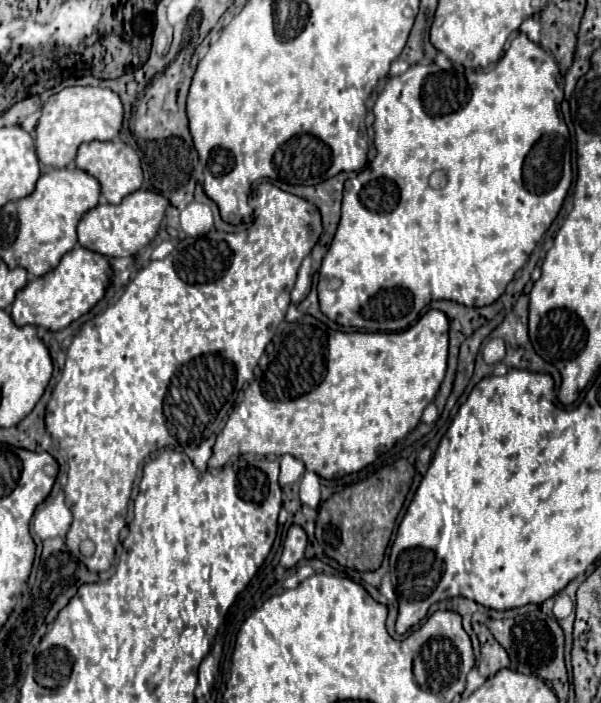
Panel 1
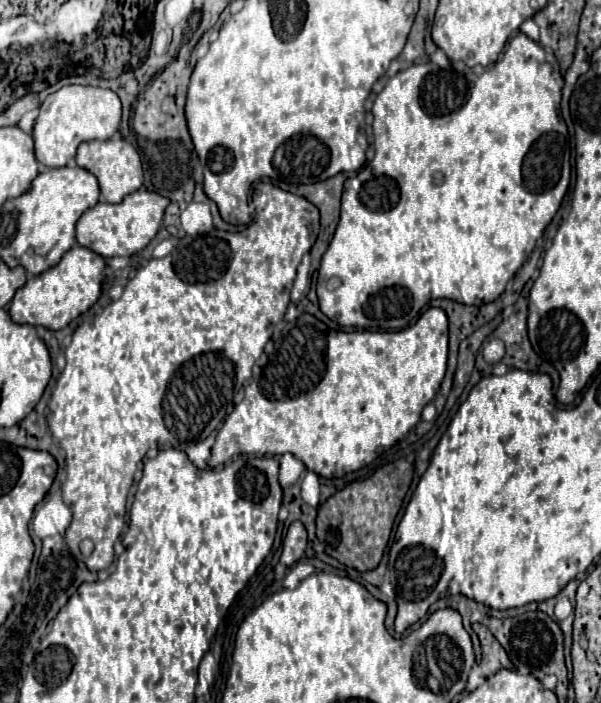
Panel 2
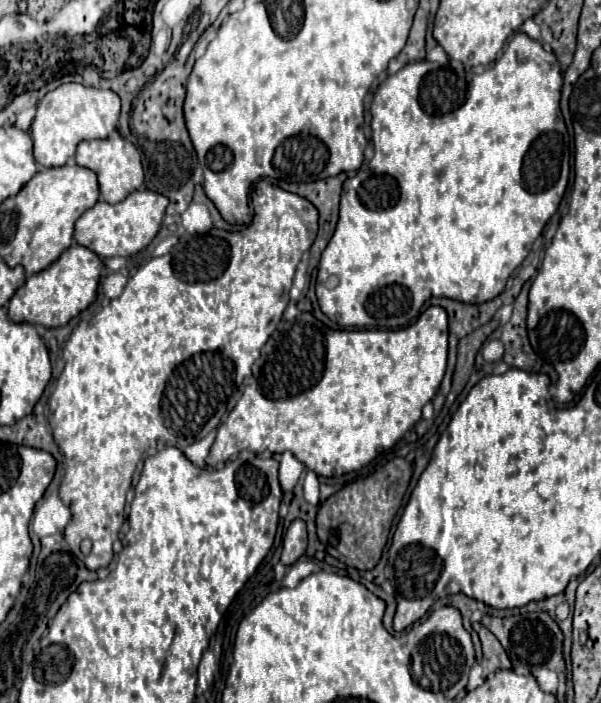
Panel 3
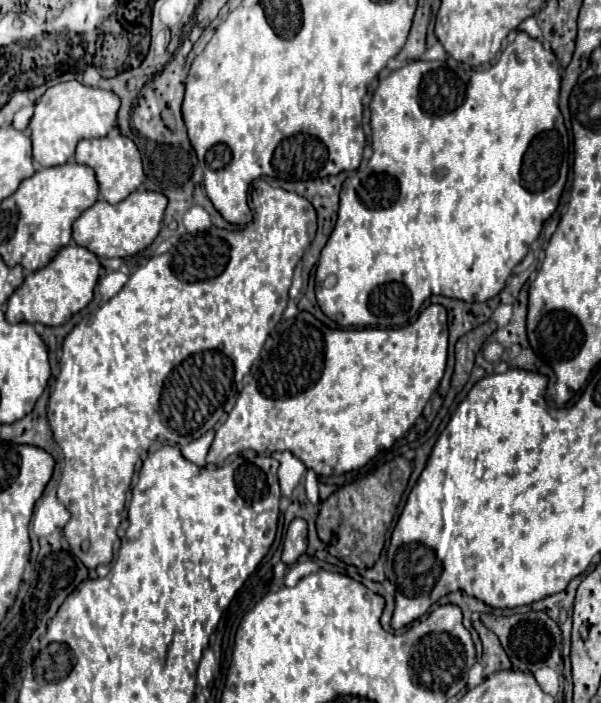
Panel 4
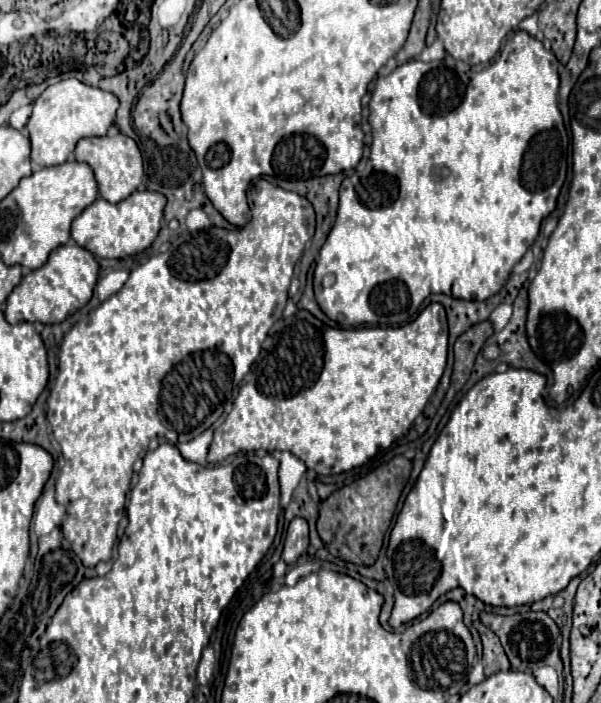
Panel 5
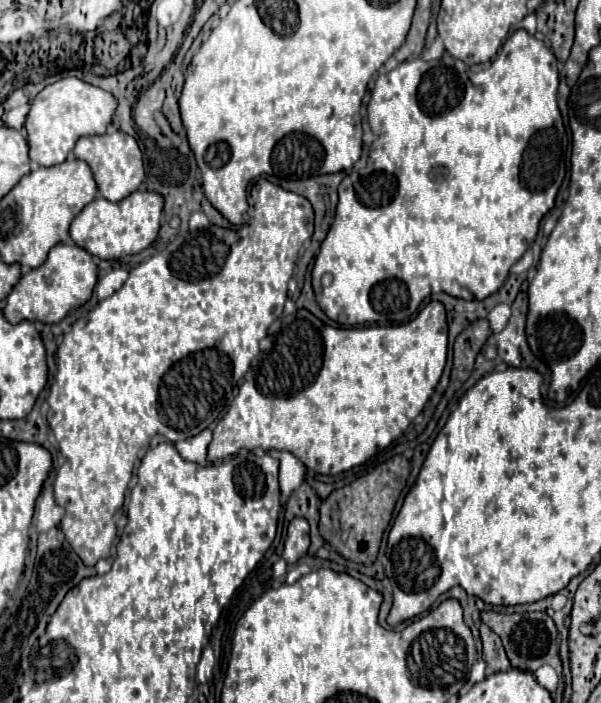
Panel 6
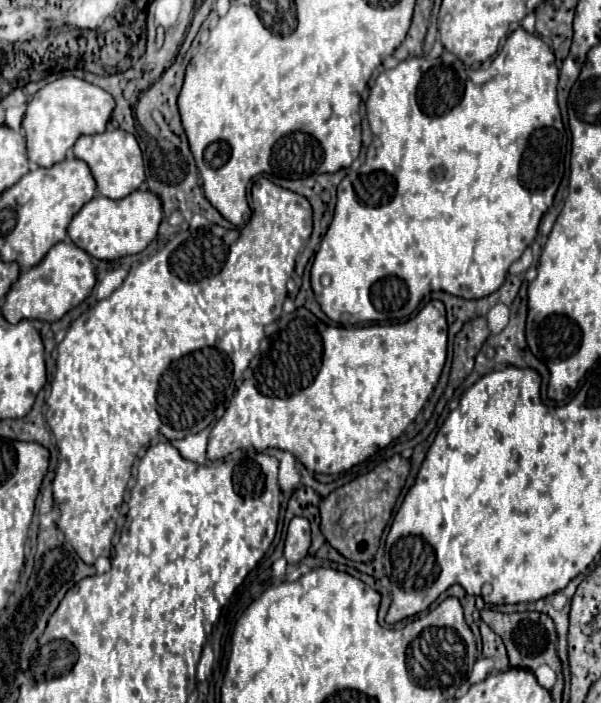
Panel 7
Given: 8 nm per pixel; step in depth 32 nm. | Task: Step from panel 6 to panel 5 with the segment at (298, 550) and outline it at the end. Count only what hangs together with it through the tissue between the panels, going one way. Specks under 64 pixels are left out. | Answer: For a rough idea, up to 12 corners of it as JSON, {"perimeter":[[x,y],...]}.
{"perimeter":[[290,522],[282,560],[292,566],[308,548],[308,522]]}

